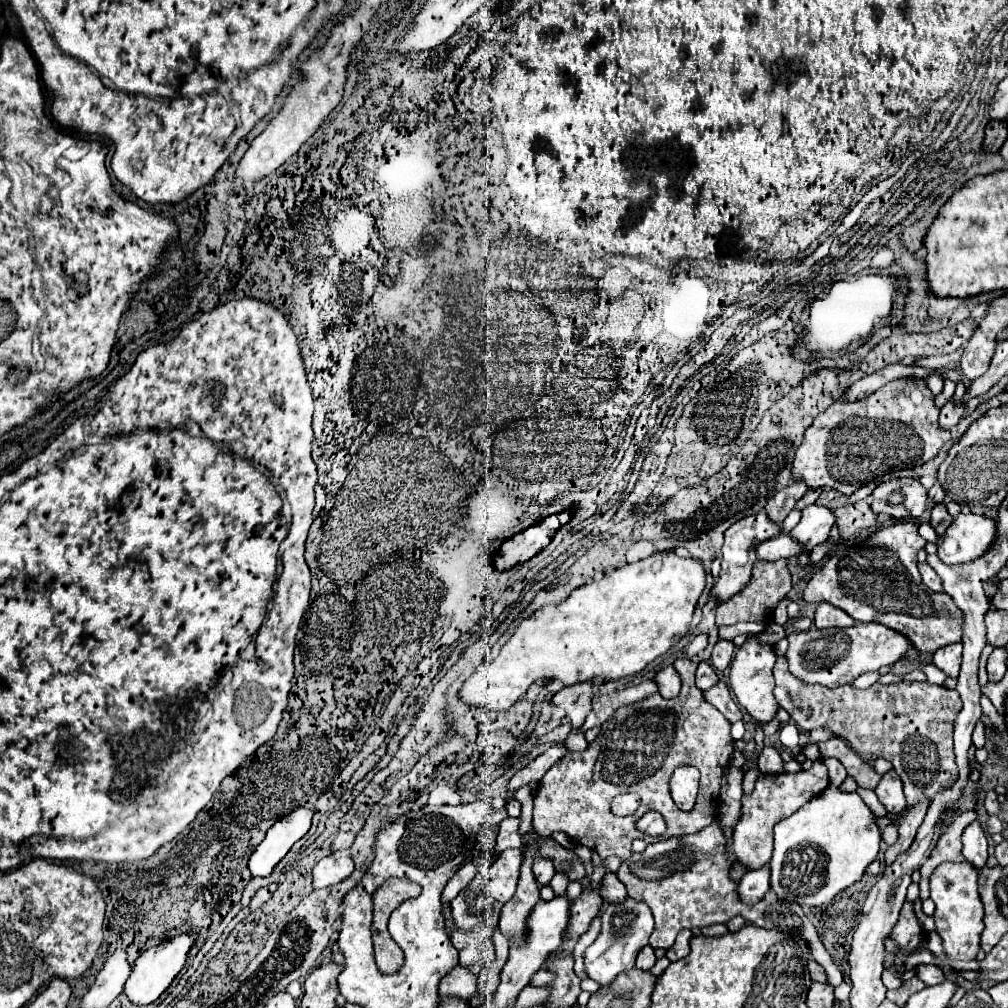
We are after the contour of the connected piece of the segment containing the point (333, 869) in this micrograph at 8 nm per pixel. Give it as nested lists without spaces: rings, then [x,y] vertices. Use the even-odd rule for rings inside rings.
[[[333,852],[325,858],[321,858],[313,868],[313,888],[327,888],[333,886],[353,872],[353,860],[347,852]]]

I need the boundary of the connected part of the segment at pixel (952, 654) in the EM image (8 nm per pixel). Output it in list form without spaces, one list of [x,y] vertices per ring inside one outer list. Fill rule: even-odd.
[[[961,642],[957,644],[949,644],[949,646],[943,646],[939,648],[935,654],[933,654],[933,664],[937,668],[941,668],[947,676],[957,676],[959,674],[959,664],[961,664]]]

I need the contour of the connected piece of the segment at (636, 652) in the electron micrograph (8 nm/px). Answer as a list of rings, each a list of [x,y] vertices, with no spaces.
[[[655,552],[651,554],[649,558],[645,560],[639,560],[635,564],[627,564],[623,568],[617,568],[613,570],[611,574],[605,574],[599,582],[593,582],[589,586],[583,586],[583,588],[577,588],[573,590],[573,594],[559,606],[547,606],[543,610],[537,610],[535,614],[531,614],[529,618],[525,618],[519,628],[515,630],[513,638],[501,648],[501,654],[493,660],[493,662],[483,662],[475,674],[465,682],[463,690],[461,690],[461,700],[471,704],[471,706],[485,706],[489,710],[507,710],[509,706],[513,706],[515,702],[519,702],[525,692],[529,690],[529,686],[535,682],[535,680],[561,680],[565,686],[571,686],[571,684],[577,684],[577,682],[583,682],[583,680],[595,680],[599,676],[603,676],[605,680],[617,680],[617,678],[625,678],[625,676],[633,676],[637,672],[641,672],[649,662],[653,662],[657,656],[665,654],[673,644],[677,644],[687,632],[689,632],[689,624],[691,624],[691,618],[693,618],[693,612],[695,612],[695,606],[697,606],[697,600],[701,596],[705,588],[705,568],[699,560],[691,558],[691,556],[677,556],[675,552]]]

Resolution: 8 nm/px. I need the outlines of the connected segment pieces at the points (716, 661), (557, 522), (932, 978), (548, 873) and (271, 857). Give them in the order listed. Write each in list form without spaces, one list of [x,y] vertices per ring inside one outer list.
[[[719,640],[711,654],[711,664],[715,670],[727,670],[735,654],[735,644],[731,640]]]
[[[563,510],[559,514],[547,516],[541,522],[533,524],[531,528],[519,532],[515,538],[503,542],[501,552],[497,554],[495,566],[499,570],[509,570],[519,562],[531,560],[535,554],[539,554],[555,536],[555,532],[565,526],[571,520],[571,510]]]
[[[917,966],[917,976],[927,984],[927,986],[935,986],[935,984],[941,984],[945,978],[943,970],[937,968],[937,966]]]
[[[535,860],[533,862],[533,874],[539,886],[547,886],[555,874],[555,868],[549,860]]]
[[[295,808],[291,814],[279,818],[265,834],[263,842],[255,848],[249,858],[249,870],[253,876],[269,876],[277,862],[301,840],[311,828],[313,810]]]

